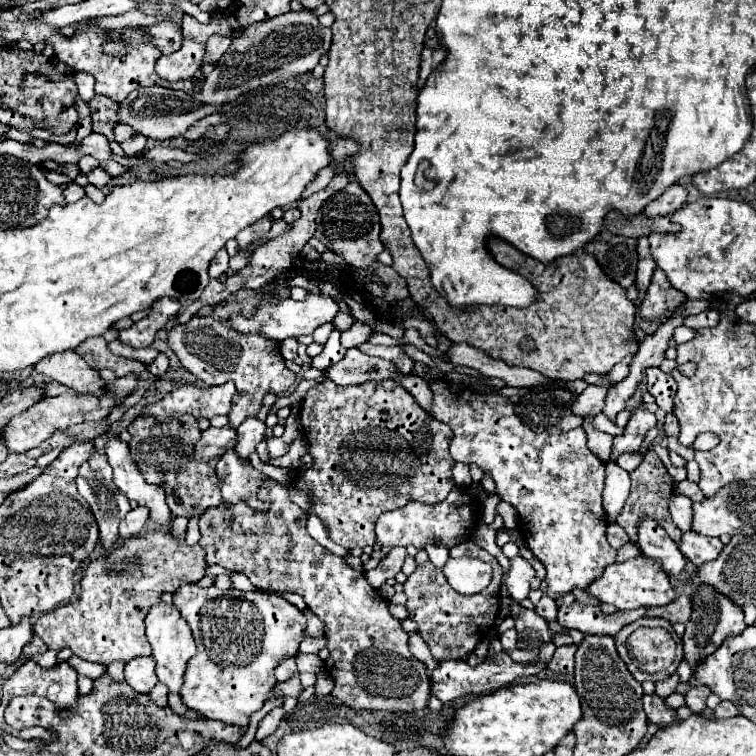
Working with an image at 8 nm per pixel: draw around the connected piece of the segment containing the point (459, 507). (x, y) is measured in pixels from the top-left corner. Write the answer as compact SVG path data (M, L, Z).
M454 487L446 497L446 501L438 505L422 505L412 501L402 509L384 513L376 525L376 539L378 543L382 543L382 547L414 545L416 549L424 549L428 543L434 543L436 539L440 539L440 545L450 549L470 537L476 521L478 521L478 509L474 507L474 501L464 499L464 489Z

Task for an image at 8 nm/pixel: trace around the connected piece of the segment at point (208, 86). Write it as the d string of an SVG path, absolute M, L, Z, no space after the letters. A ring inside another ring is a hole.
M308 9L300 13L290 11L270 21L254 23L232 41L228 51L218 61L220 71L212 71L204 79L204 85L200 85L198 93L190 95L152 85L130 93L126 101L120 105L118 117L122 117L122 123L134 127L148 139L166 141L182 137L186 129L192 127L196 121L222 111L224 105L232 103L240 95L246 95L248 91L254 91L258 87L278 85L282 81L310 73L318 65L320 57L328 53L330 45L332 31L328 27L322 27L318 23L318 17Z

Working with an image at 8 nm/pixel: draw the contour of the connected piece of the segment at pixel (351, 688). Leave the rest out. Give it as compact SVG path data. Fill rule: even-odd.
M274 479L264 481L258 497L272 505L270 511L254 515L242 503L222 503L204 511L200 545L206 551L206 563L244 573L262 591L290 591L306 601L308 609L324 621L330 651L324 669L336 681L332 695L342 703L352 709L424 709L430 699L430 675L410 653L408 633L390 615L388 601L378 595L364 573L354 571L306 533L306 513L290 501L284 485Z

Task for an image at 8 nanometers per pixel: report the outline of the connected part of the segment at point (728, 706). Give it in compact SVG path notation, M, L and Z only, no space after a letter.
M720 701L718 707L714 709L714 717L716 719L726 719L726 717L734 717L734 715L738 715L738 709L730 701Z

